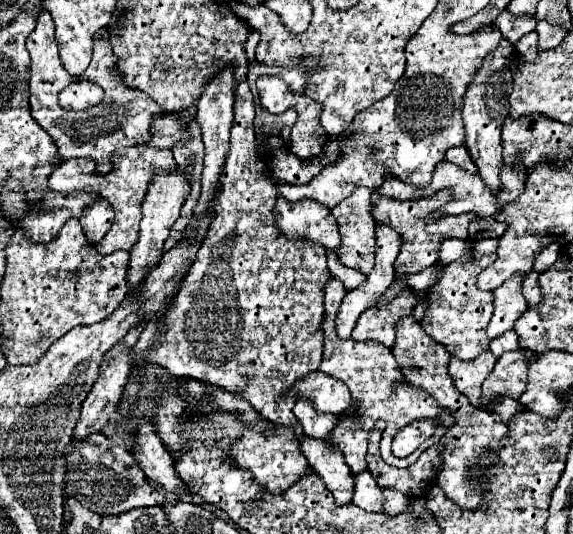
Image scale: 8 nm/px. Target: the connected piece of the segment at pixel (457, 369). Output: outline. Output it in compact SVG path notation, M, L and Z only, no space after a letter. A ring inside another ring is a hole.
M489 350L473 360L459 360L459 358L451 356L449 376L451 376L455 388L461 394L465 394L473 406L481 406L479 404L481 386L483 386L483 380L487 378L487 374L491 374L495 362L497 362L497 358Z

